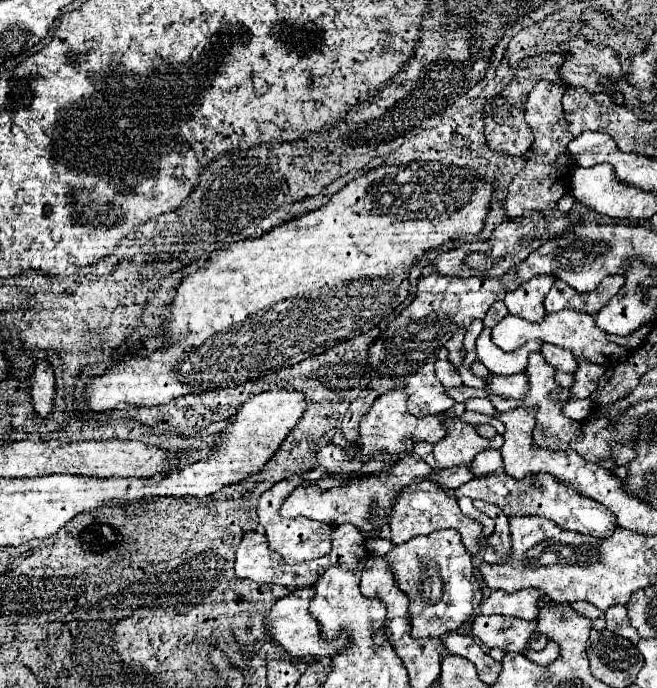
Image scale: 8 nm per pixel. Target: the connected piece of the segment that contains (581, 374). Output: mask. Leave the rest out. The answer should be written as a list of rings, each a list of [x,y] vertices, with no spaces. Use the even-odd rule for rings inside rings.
[[[581,361],[579,369],[573,373],[575,381],[567,389],[571,399],[585,399],[585,397],[589,397],[597,389],[595,379],[601,379],[603,373],[605,373],[605,369],[601,369],[599,365],[589,365],[589,361]]]

